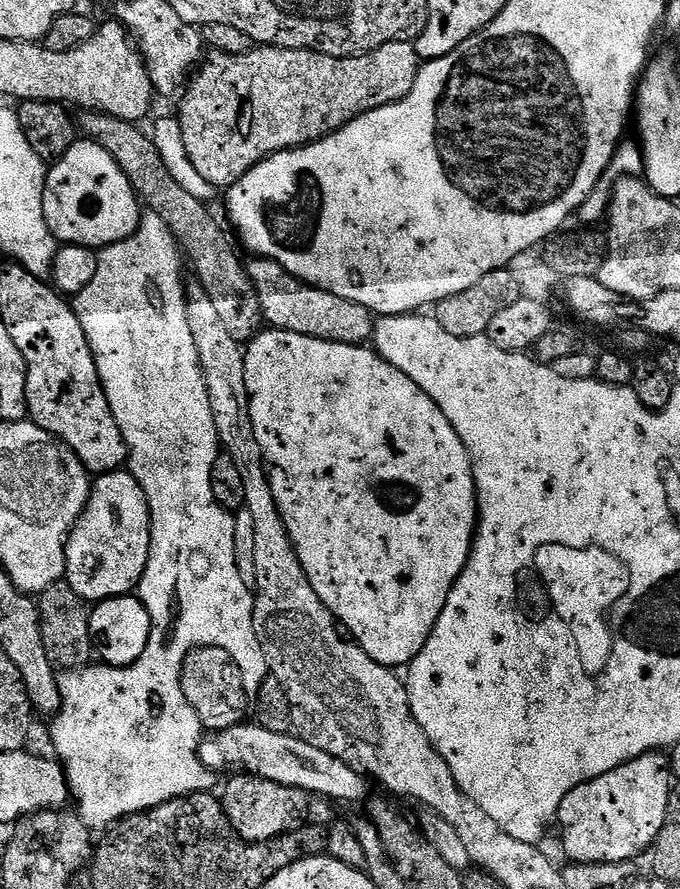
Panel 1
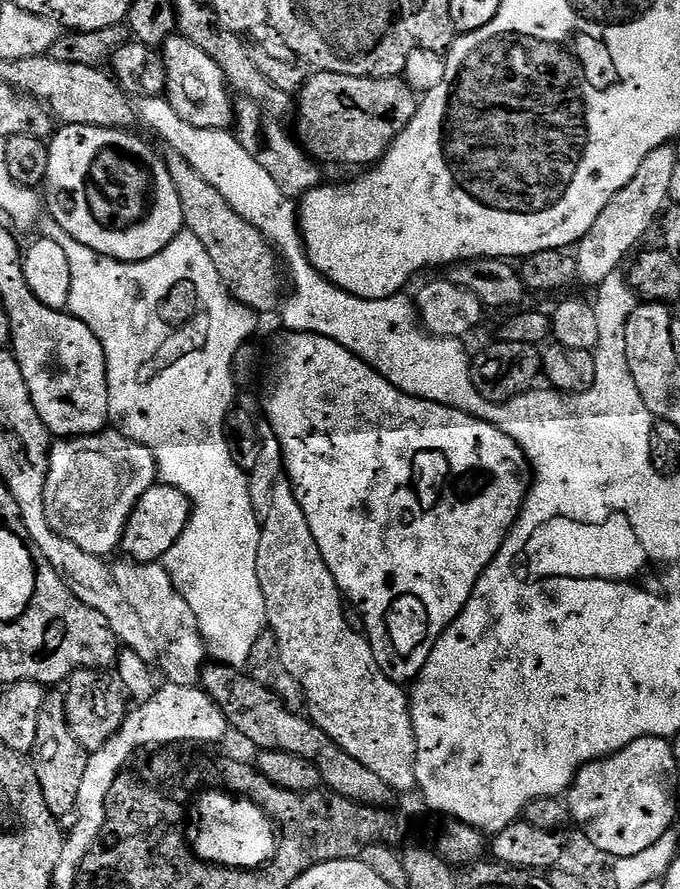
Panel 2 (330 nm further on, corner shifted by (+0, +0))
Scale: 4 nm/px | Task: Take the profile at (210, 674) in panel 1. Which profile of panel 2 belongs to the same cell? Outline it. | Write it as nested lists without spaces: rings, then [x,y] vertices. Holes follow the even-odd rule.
[[[120,558],[117,564],[111,565],[111,570],[114,582],[118,582],[118,587],[129,600],[134,614],[142,617],[150,642],[154,642],[156,664],[164,671],[163,679],[169,684],[197,687],[200,672],[206,663],[204,639],[198,618],[194,618],[194,610],[190,610],[190,602],[182,598],[163,563],[139,564],[136,560]]]

